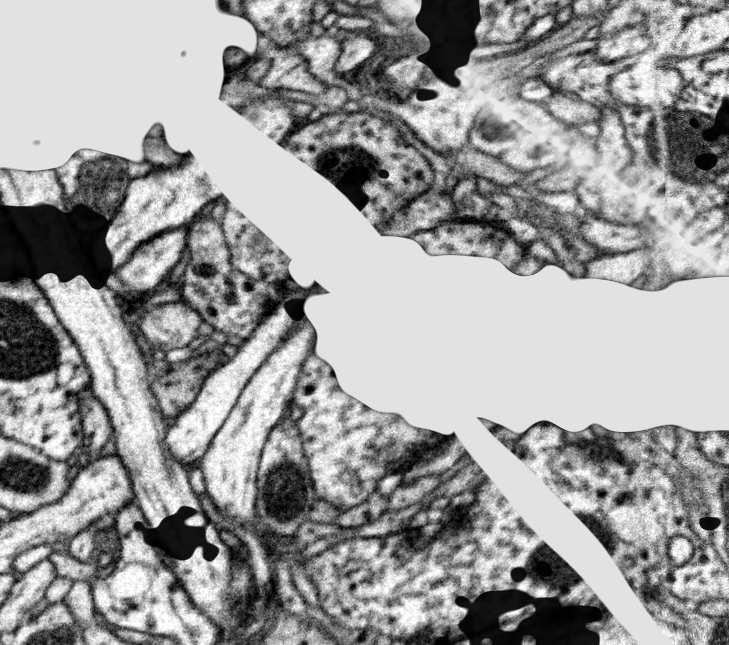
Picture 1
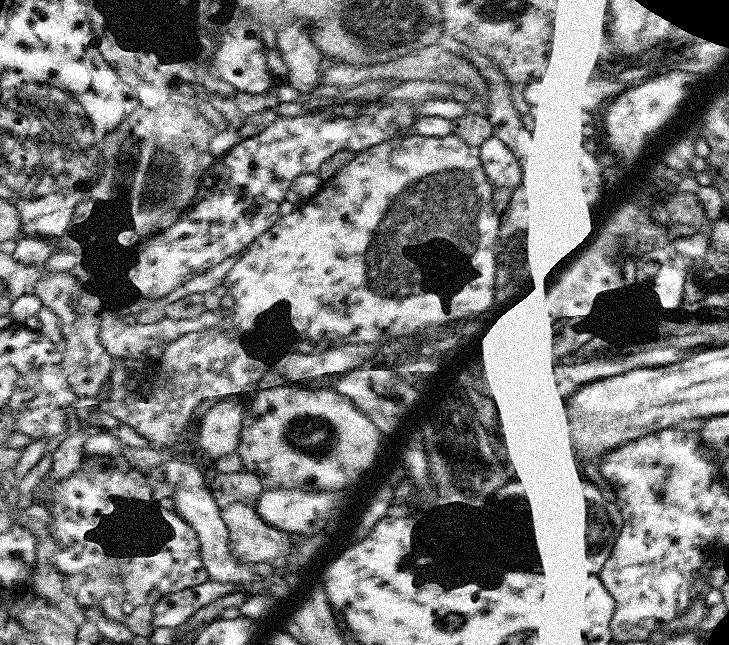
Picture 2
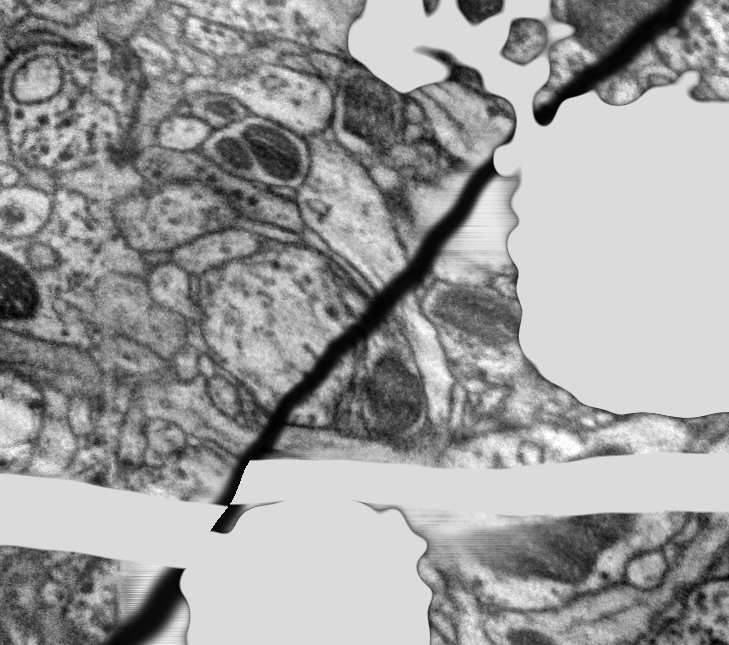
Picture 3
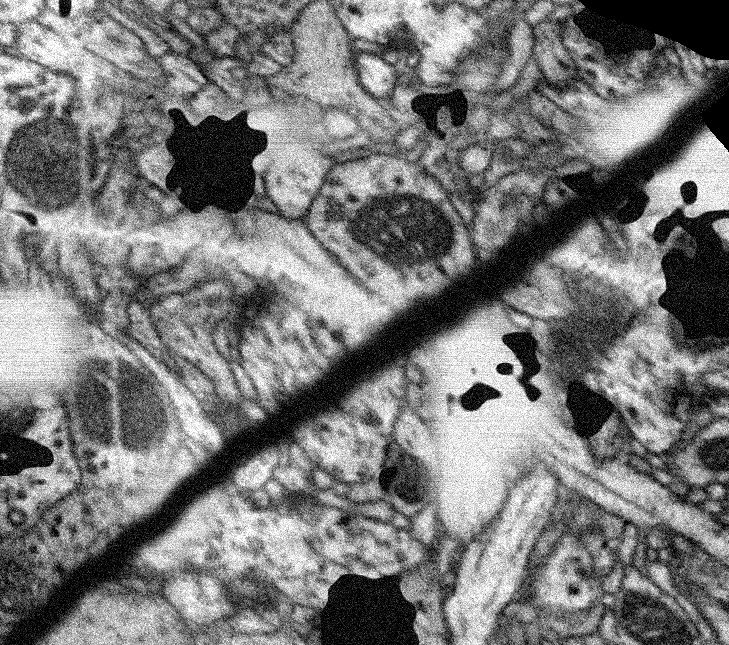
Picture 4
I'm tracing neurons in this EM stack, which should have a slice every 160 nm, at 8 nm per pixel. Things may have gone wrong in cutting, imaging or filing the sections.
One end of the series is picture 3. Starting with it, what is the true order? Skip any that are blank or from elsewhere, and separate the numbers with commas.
3, 1, 4, 2

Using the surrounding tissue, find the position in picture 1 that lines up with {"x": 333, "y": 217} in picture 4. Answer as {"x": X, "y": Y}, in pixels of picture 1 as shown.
{"x": 413, "y": 168}

